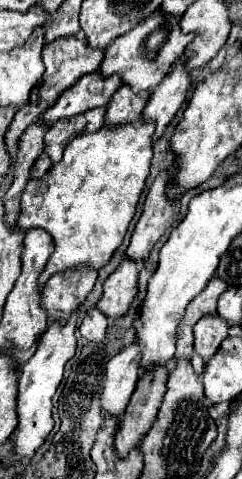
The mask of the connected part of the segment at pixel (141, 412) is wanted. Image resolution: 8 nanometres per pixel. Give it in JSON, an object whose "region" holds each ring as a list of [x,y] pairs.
{"region":[[[161,366],[157,370],[145,372],[141,380],[137,382],[137,388],[125,408],[125,414],[115,434],[113,446],[119,458],[125,458],[133,448],[137,448],[141,438],[153,426],[157,410],[165,394],[167,376],[169,376],[169,370]]]}

